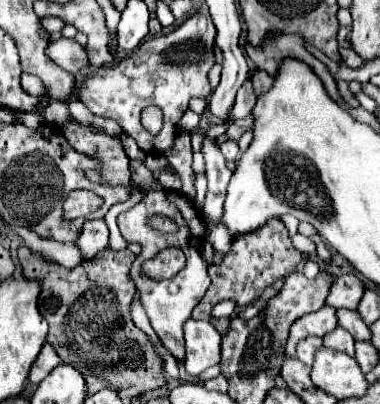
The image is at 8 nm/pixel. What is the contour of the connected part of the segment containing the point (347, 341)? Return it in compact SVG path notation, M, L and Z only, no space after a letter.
M337 326L337 330L329 332L329 334L323 338L323 346L325 346L325 348L333 348L333 350L345 352L345 354L349 354L349 356L355 356L353 344L355 344L353 336L349 336L349 332L345 332L345 330L339 328L339 326Z

